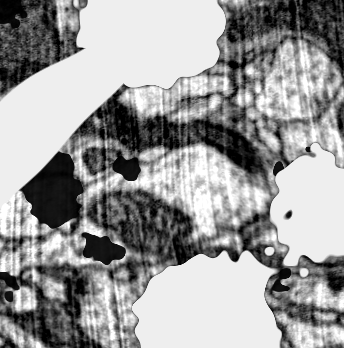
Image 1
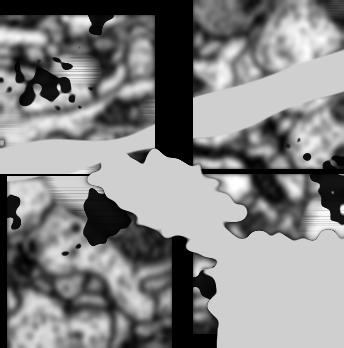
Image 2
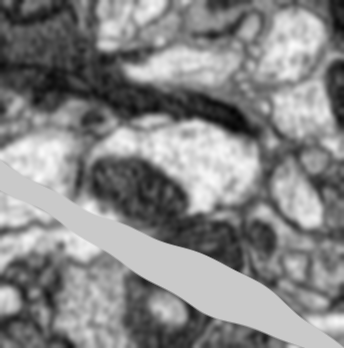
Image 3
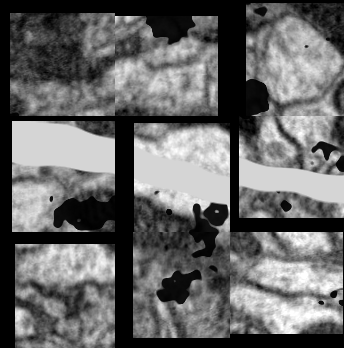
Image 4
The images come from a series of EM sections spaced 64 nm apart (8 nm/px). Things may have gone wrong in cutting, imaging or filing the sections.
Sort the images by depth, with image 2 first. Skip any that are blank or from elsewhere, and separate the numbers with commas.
2, 4, 1, 3

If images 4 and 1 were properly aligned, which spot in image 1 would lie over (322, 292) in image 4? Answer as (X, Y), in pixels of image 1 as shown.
(333, 306)

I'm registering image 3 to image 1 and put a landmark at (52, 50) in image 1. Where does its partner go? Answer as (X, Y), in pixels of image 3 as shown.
(76, 58)

